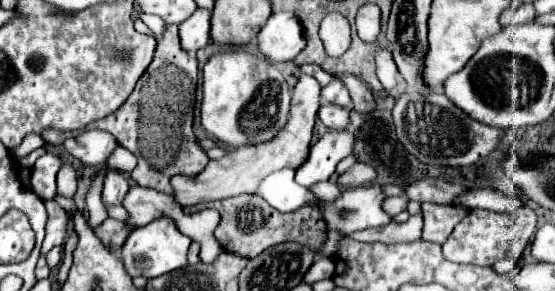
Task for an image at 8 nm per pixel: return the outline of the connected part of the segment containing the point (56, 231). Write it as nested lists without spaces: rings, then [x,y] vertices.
[[[45,201],[45,207],[49,213],[49,221],[45,227],[45,241],[41,249],[43,255],[47,255],[55,245],[63,245],[67,239],[67,229],[69,229],[69,217],[63,207],[59,207],[53,201]]]

